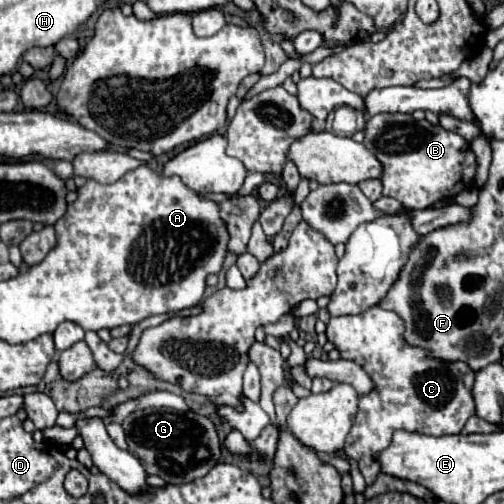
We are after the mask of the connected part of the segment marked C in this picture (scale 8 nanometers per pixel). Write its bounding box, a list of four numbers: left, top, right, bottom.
[326,307,474,485]

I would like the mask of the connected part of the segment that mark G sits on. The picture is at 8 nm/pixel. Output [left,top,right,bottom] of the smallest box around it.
[122,407,220,483]

